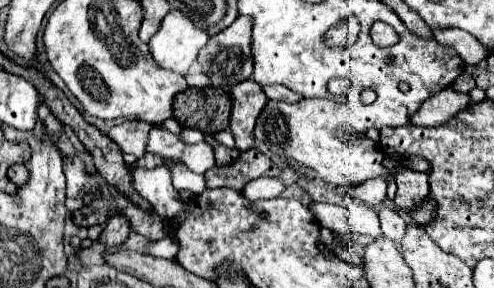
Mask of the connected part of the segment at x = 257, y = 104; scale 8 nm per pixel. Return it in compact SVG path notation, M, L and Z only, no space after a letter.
M246 79L232 87L234 107L230 115L230 131L234 135L234 147L242 153L254 147L254 123L264 109L268 97L256 81Z

